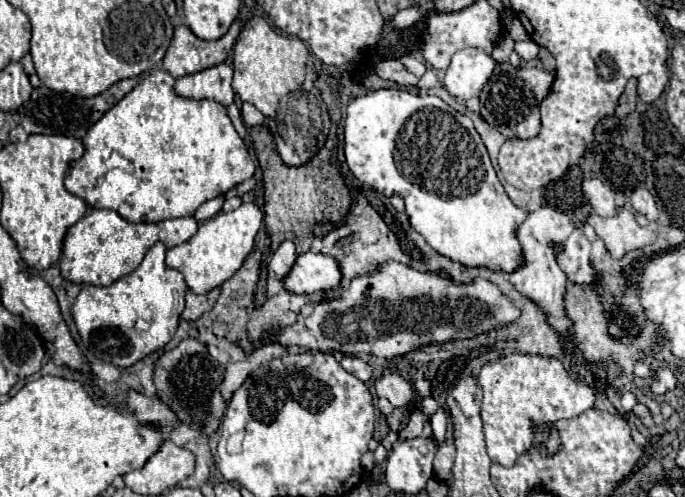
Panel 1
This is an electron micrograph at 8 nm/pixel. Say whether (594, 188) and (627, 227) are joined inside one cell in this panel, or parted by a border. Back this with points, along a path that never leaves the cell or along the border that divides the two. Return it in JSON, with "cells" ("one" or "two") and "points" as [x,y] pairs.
{"cells":"two","points":[[593,212],[596,212],[598,215],[601,215],[602,217],[610,218],[617,215],[620,204]]}

